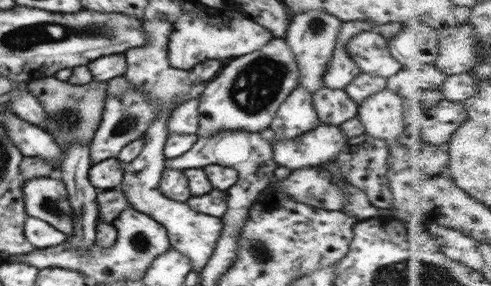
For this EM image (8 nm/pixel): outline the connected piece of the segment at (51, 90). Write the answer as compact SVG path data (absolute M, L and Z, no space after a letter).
M51 76L30 80L27 82L27 89L43 104L47 114L47 125L43 129L55 137L61 151L67 150L69 144L73 142L90 142L93 139L105 109L103 105L107 97L107 82L92 79L83 85L71 85Z

